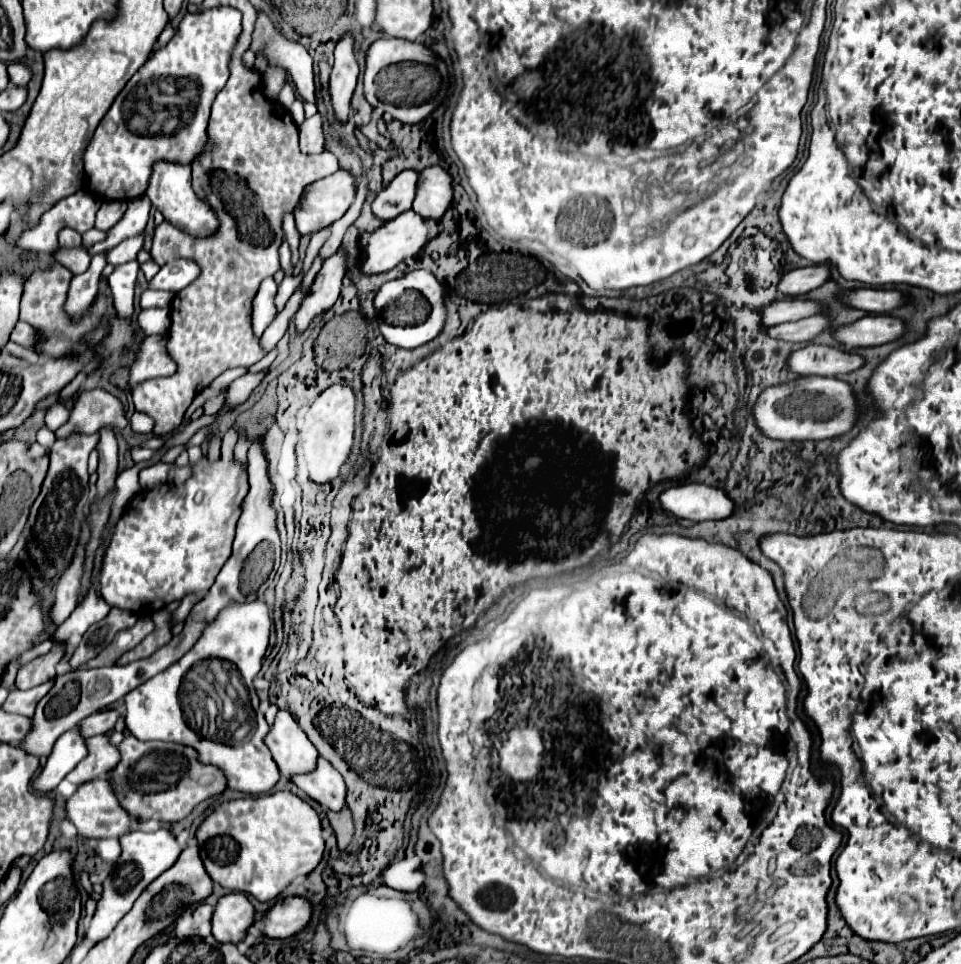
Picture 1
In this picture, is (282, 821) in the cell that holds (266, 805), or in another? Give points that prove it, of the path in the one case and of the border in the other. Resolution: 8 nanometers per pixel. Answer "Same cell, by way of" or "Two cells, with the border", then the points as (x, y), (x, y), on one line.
Same cell, by way of (272, 814)

